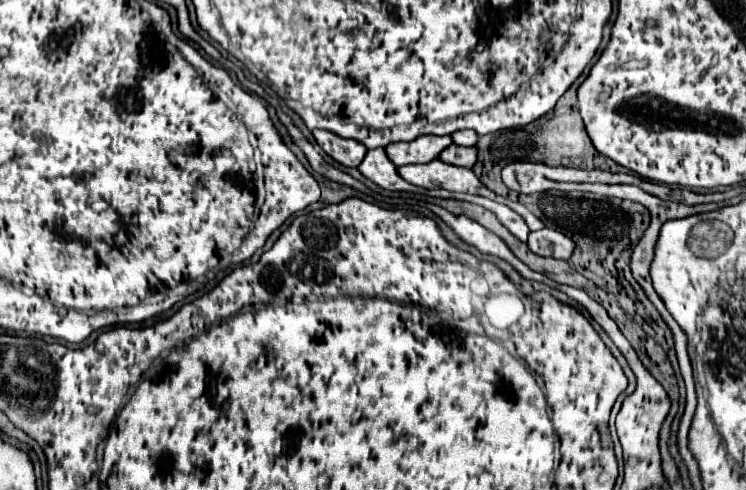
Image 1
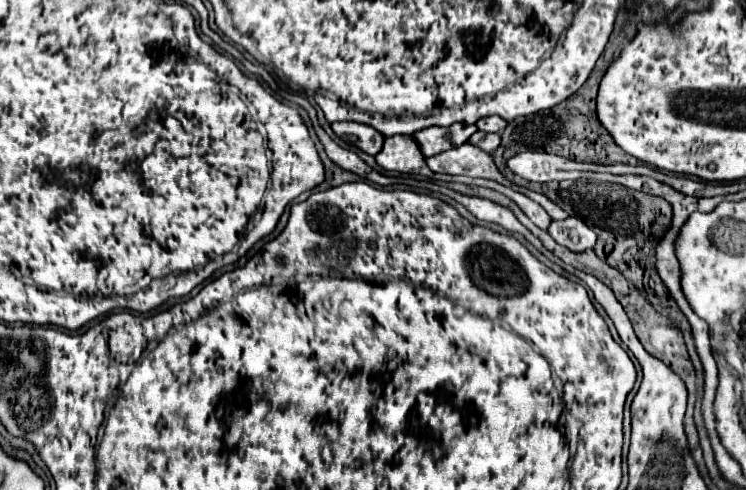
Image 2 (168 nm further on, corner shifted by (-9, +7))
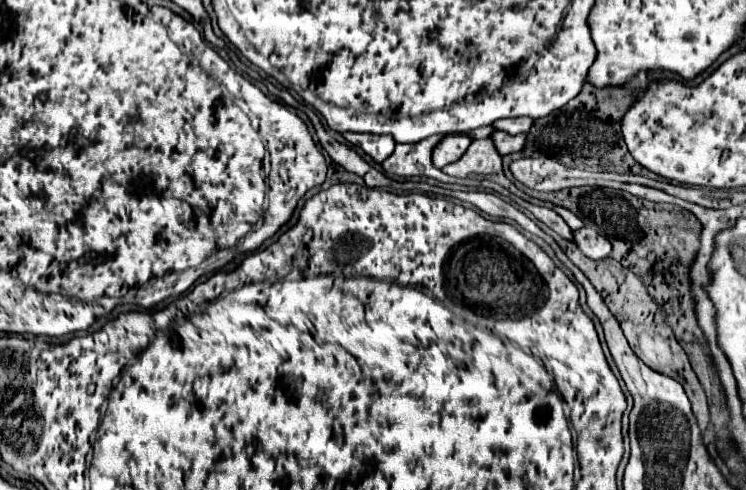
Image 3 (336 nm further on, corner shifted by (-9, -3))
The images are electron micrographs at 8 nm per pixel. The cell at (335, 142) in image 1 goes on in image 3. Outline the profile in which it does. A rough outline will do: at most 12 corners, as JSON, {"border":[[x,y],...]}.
{"border":[[344,133],[344,139],[364,149],[376,163],[394,151],[390,135]]}

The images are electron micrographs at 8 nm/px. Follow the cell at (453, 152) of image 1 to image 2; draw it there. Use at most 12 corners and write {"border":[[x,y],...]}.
{"border":[[476,131],[468,141],[492,153],[500,145],[498,133]]}

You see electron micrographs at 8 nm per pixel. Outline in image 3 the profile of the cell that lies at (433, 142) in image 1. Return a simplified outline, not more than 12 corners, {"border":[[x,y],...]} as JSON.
{"border":[[444,135],[432,149],[434,167],[458,161],[472,139]]}

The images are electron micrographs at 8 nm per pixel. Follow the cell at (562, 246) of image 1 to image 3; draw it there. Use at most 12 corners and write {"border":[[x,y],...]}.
{"border":[[586,227],[572,231],[572,241],[590,259],[612,251],[606,237]]}

